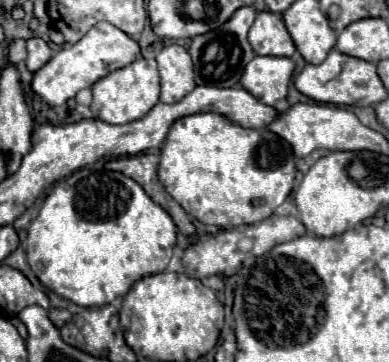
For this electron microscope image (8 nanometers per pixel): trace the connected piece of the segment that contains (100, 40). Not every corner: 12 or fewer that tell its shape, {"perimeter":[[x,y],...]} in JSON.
{"perimeter":[[109,22],[63,46],[31,90],[61,106],[131,64],[139,46]]}

